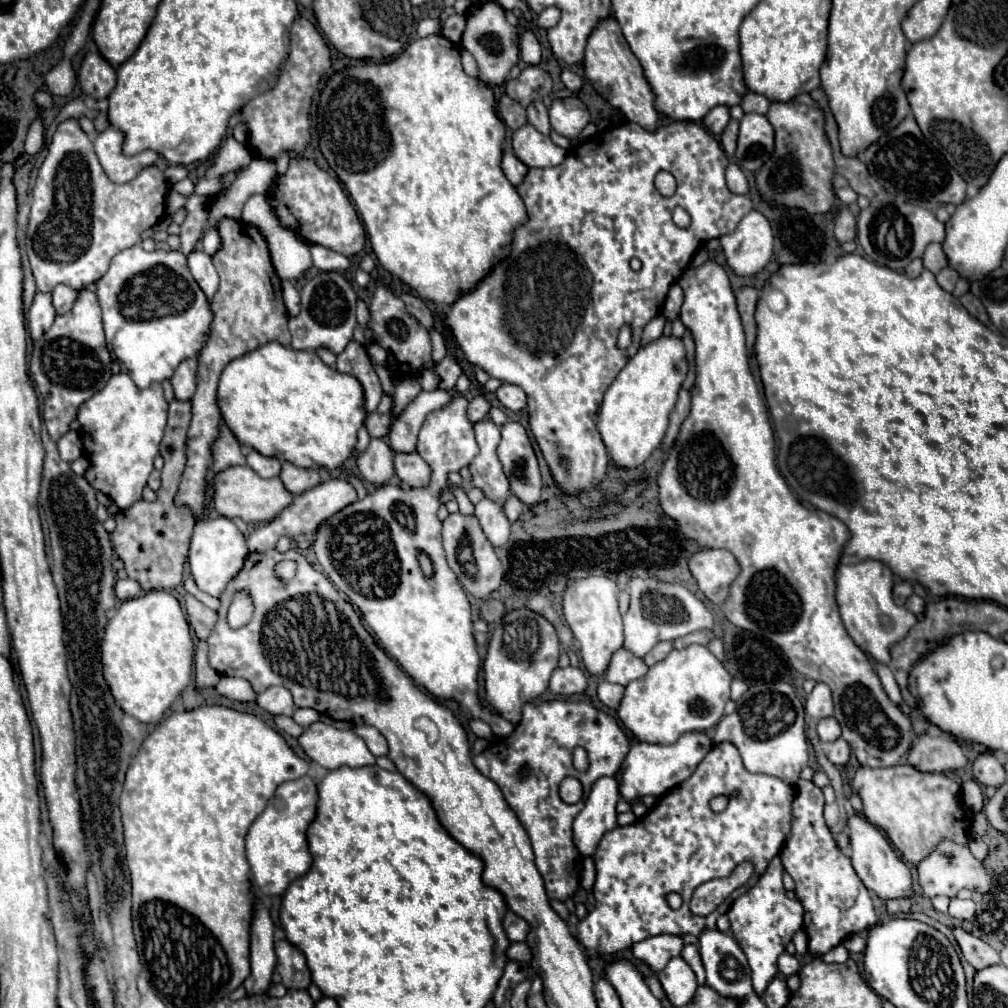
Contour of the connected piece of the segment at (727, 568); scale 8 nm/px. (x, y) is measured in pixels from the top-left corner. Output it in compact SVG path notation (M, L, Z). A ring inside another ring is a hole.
M720 548L694 552L688 560L688 568L698 582L698 588L714 604L722 604L726 600L730 584L738 576L738 562L728 550Z

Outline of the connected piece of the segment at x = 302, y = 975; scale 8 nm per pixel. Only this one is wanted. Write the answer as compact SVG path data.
M278 940L276 942L276 970L282 976L282 984L286 988L298 988L298 990L306 990L310 984L310 970L306 966L304 954L292 946L286 940Z

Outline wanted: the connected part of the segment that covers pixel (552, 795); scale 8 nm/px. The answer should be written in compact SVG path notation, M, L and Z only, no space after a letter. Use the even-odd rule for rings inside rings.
M550 700L526 704L514 734L492 742L482 754L474 756L474 766L500 786L506 802L528 832L536 856L534 862L544 878L548 898L566 900L578 890L582 858L572 844L572 822L584 808L592 784L598 778L614 776L620 770L626 752L628 738L610 714L582 700ZM576 746L582 746L588 754L586 772L578 772L572 764L572 752ZM522 766L530 768L530 774L524 780L516 774ZM566 776L578 778L584 786L584 798L578 804L564 804L558 796L558 784Z

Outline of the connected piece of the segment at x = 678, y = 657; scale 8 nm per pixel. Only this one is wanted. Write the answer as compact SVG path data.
M700 630L674 640L674 648L684 650L672 650L664 660L654 664L646 676L632 680L626 686L618 718L638 740L672 744L686 732L706 732L722 720L724 704L730 698L732 678L722 662L706 648L712 636L712 630Z

